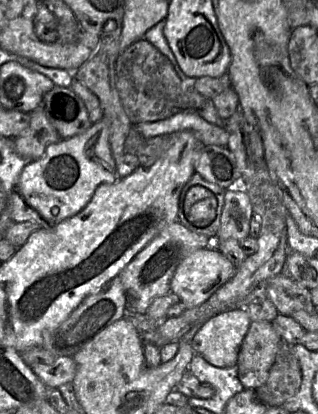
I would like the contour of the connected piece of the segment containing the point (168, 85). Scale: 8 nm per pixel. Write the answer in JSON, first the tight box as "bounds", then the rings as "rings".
{"bounds":[115,38,226,126],"rings":[[[143,38],[120,52],[115,62],[115,85],[132,125],[160,121],[177,113],[189,112],[198,114],[209,123],[225,126],[226,121],[219,117],[212,100],[193,88],[183,88],[181,78],[170,60]]]}

